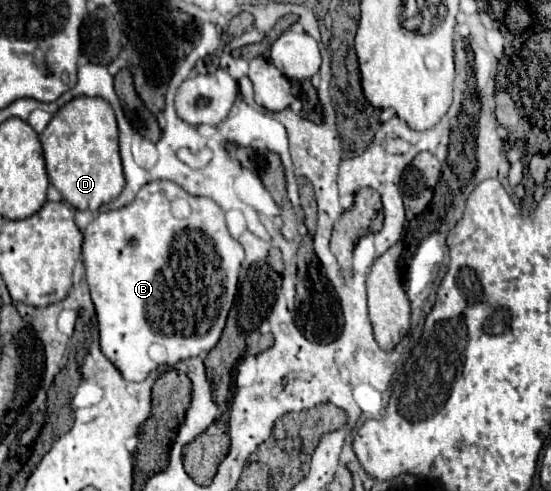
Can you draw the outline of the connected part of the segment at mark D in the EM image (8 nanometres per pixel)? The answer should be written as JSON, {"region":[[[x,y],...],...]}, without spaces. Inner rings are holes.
{"region":[[[77,96],[61,106],[41,134],[41,146],[49,180],[71,206],[97,212],[101,204],[109,204],[121,194],[125,178],[119,158],[117,122],[107,100]]]}

